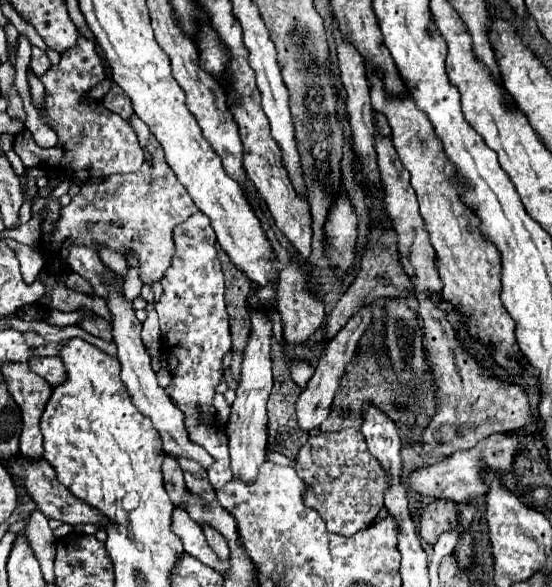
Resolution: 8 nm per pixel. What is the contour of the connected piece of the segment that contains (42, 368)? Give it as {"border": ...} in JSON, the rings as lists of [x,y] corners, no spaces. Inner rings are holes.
{"border":[[[35,356],[31,362],[27,362],[29,370],[39,374],[43,380],[47,380],[51,386],[57,386],[59,382],[65,380],[65,366],[59,358],[49,358],[49,356]]]}

